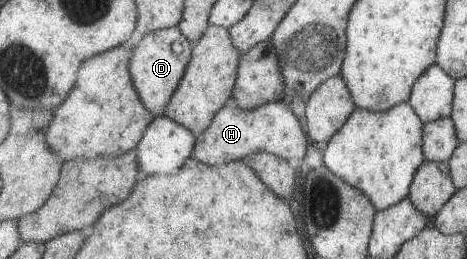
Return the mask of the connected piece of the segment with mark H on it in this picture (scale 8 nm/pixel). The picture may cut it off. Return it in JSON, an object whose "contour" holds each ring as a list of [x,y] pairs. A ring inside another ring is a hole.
{"contour":[[[284,100],[247,110],[229,102],[216,111],[210,125],[195,136],[192,157],[202,163],[228,163],[254,152],[266,152],[288,161],[303,159],[309,143],[298,119]]]}

